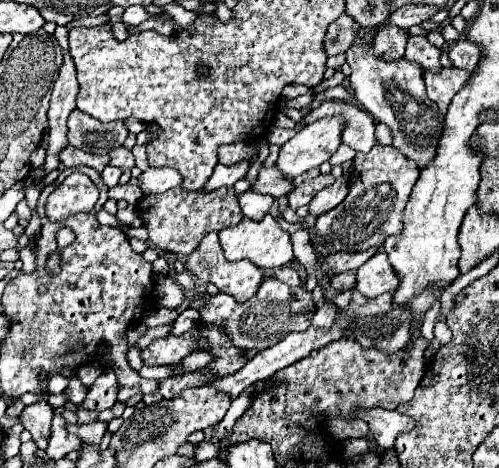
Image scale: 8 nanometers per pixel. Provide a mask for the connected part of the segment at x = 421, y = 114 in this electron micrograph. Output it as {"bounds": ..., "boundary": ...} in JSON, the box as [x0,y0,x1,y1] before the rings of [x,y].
{"bounds":[347,41,443,169],"boundary":[[[353,41],[347,49],[347,63],[351,65],[351,89],[355,99],[381,123],[385,123],[393,133],[393,147],[397,147],[405,157],[417,163],[419,169],[425,169],[437,155],[439,139],[443,133],[443,115],[437,111],[435,103],[425,93],[423,69],[417,63],[385,63],[373,55],[373,43],[361,47]]]}

